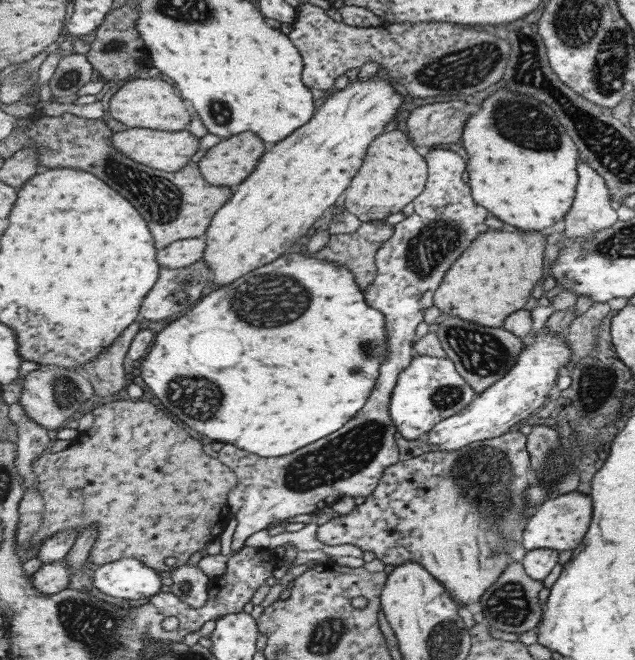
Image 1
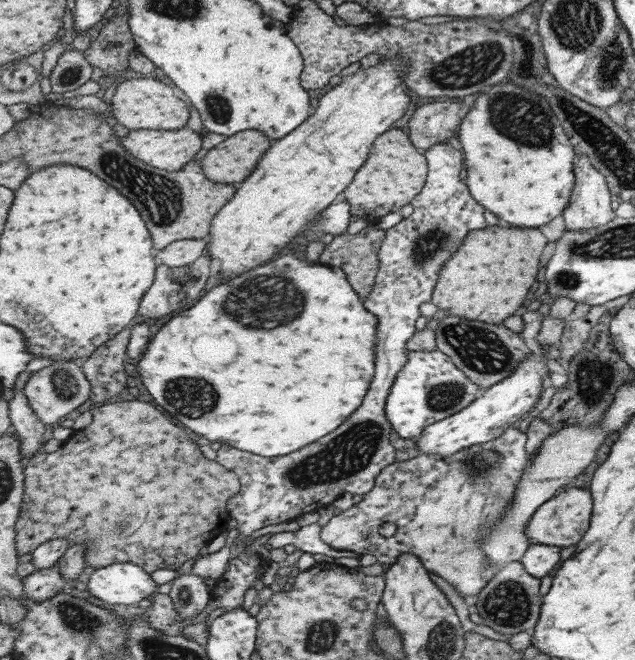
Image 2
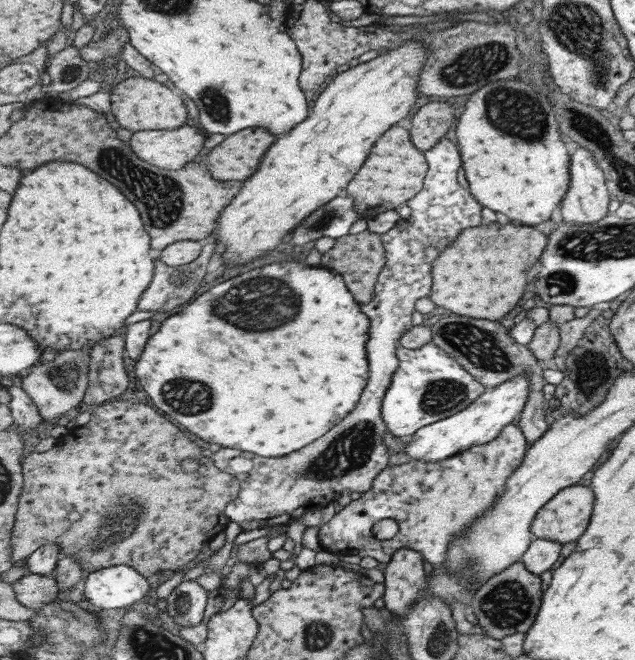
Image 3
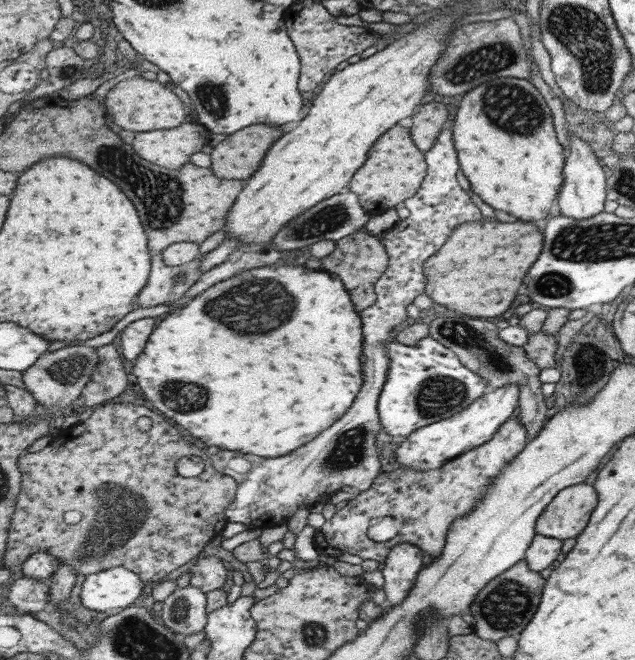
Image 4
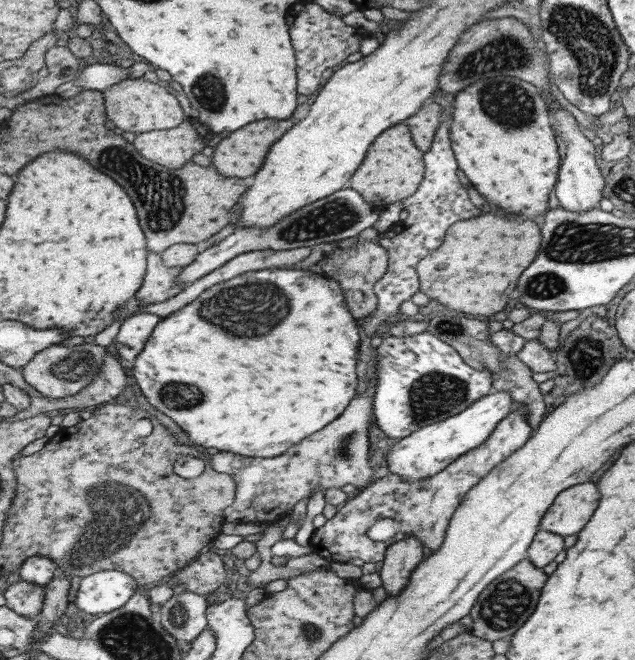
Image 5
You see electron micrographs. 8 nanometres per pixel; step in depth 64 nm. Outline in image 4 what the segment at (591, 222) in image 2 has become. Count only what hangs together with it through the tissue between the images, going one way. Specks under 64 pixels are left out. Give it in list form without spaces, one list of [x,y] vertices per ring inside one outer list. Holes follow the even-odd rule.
[[[569,135],[569,155],[563,168],[564,182],[559,190],[560,199],[557,200],[561,215],[572,219],[589,219],[604,211],[607,176],[603,176],[603,165],[597,164],[598,160],[597,156],[593,156],[593,149],[587,141]]]

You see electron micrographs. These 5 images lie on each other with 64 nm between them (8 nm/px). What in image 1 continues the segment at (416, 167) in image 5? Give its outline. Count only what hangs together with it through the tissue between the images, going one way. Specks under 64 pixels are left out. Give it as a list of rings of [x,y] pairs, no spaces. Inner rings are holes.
[[[401,130],[387,132],[373,142],[373,148],[369,148],[365,168],[361,168],[357,180],[353,180],[353,184],[349,186],[349,192],[345,192],[343,205],[364,223],[383,221],[402,212],[407,204],[419,197],[426,189],[429,171],[425,158],[417,152],[417,148]]]

